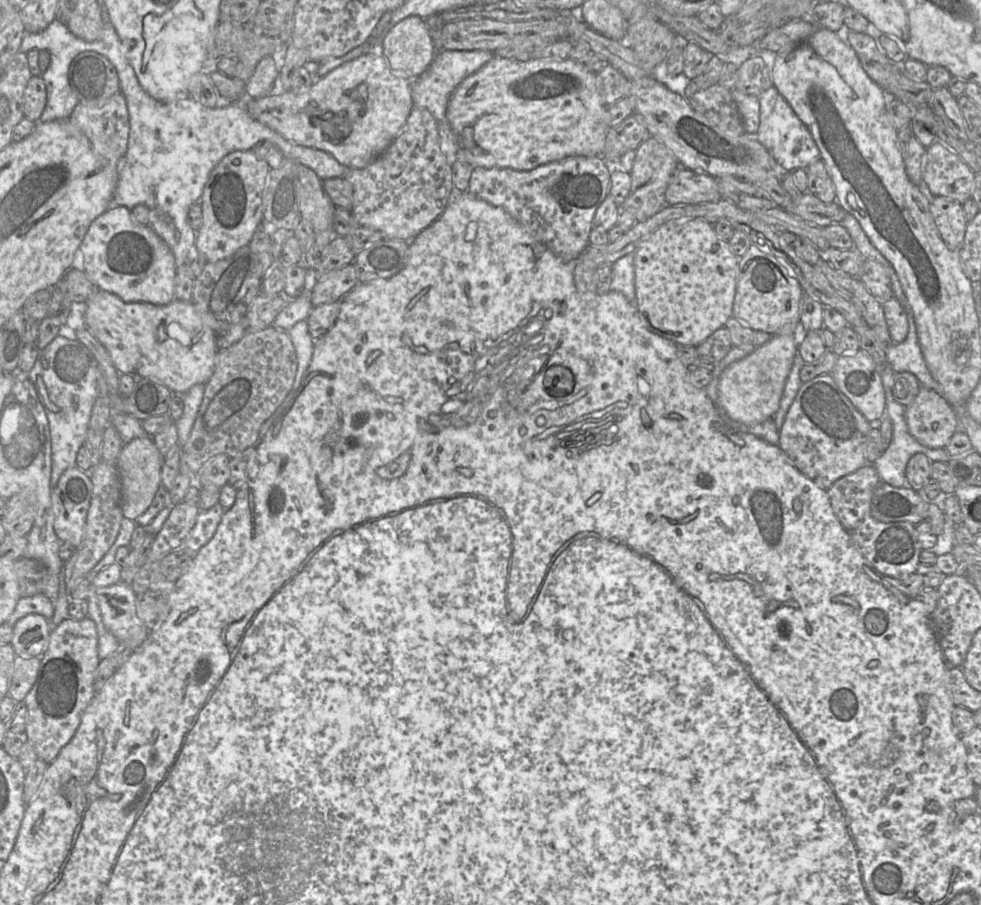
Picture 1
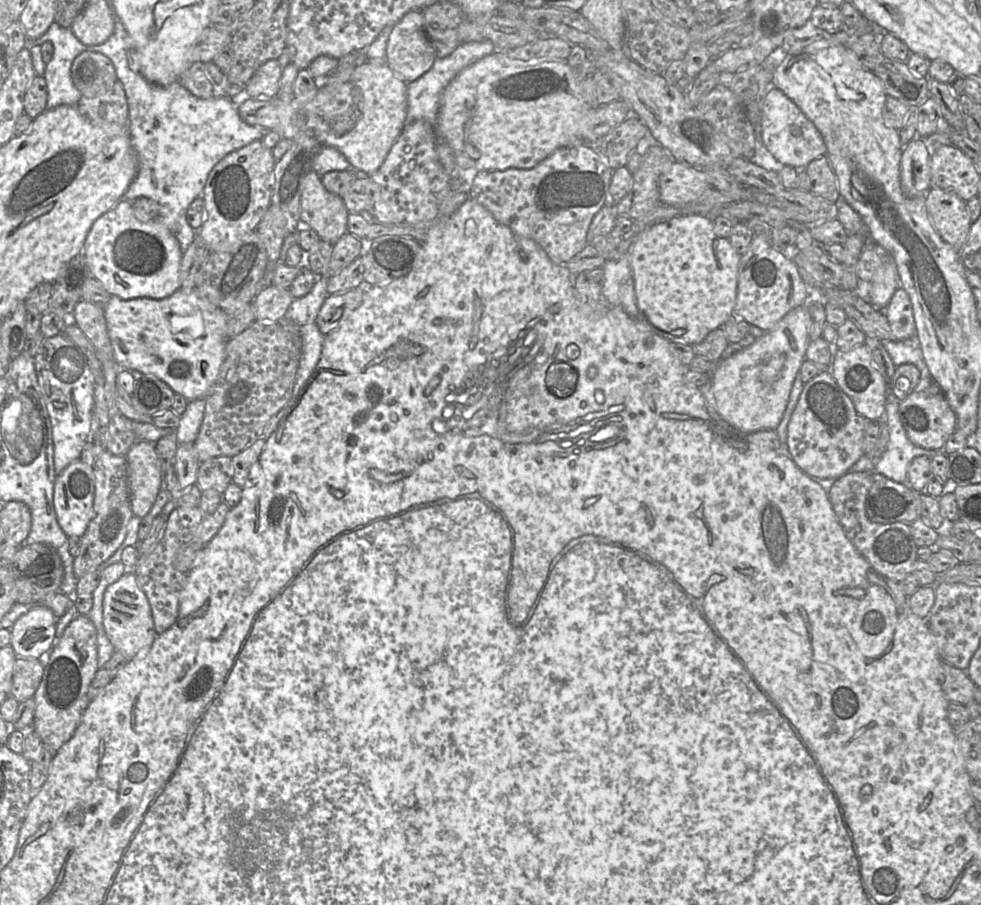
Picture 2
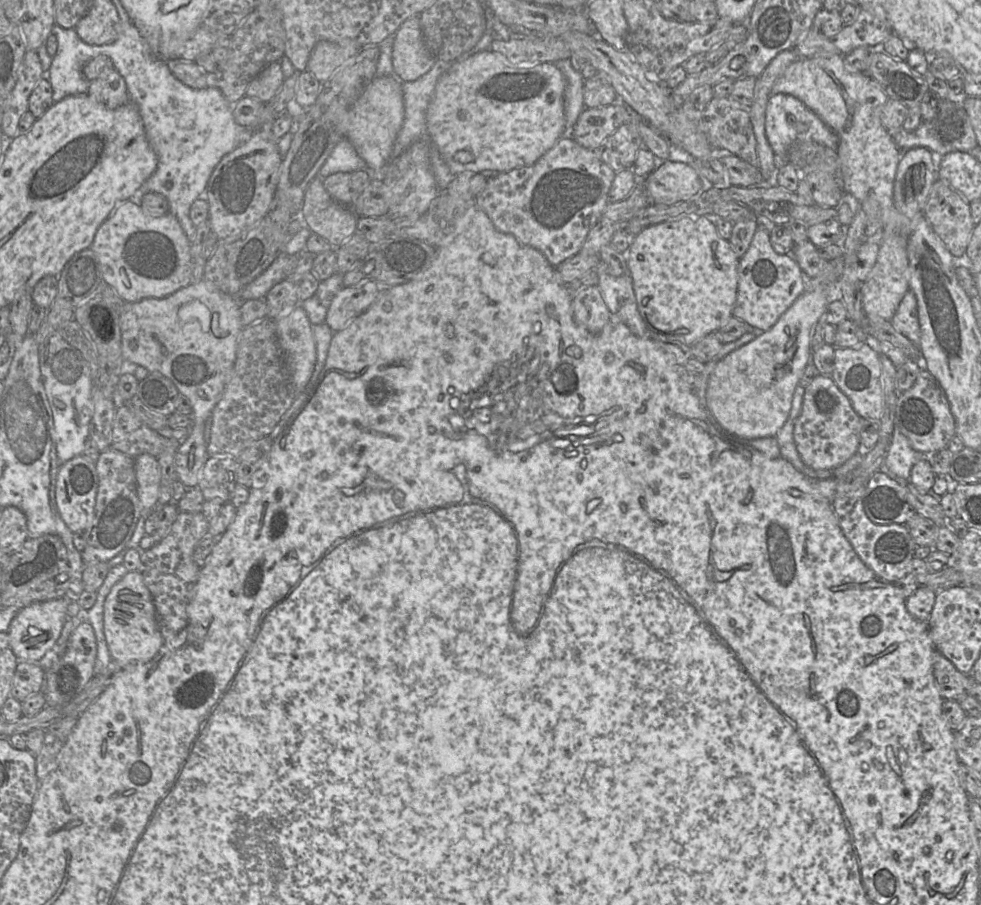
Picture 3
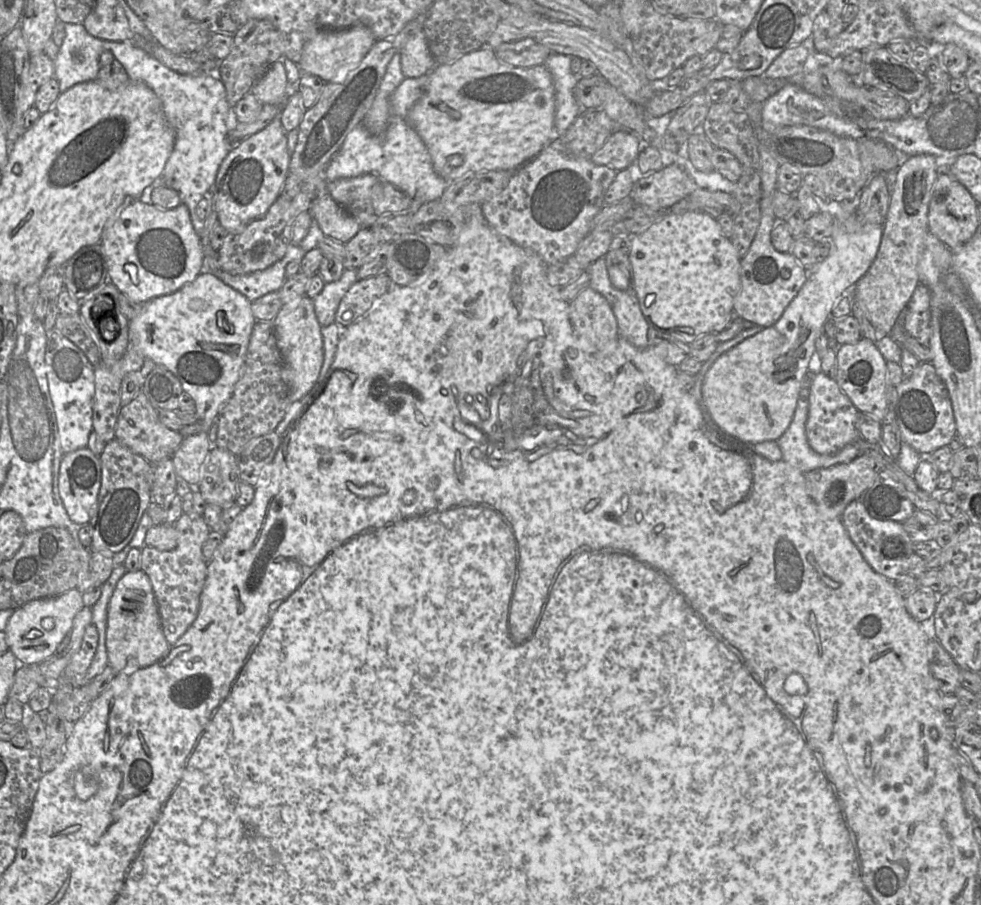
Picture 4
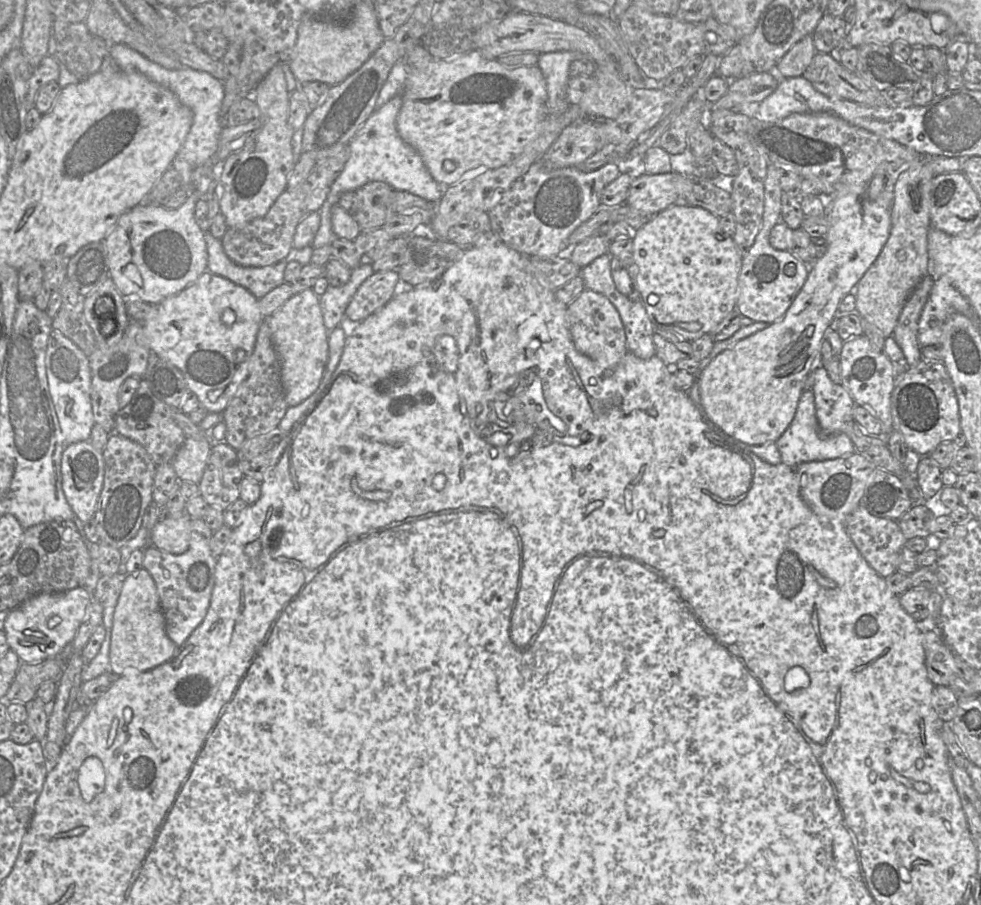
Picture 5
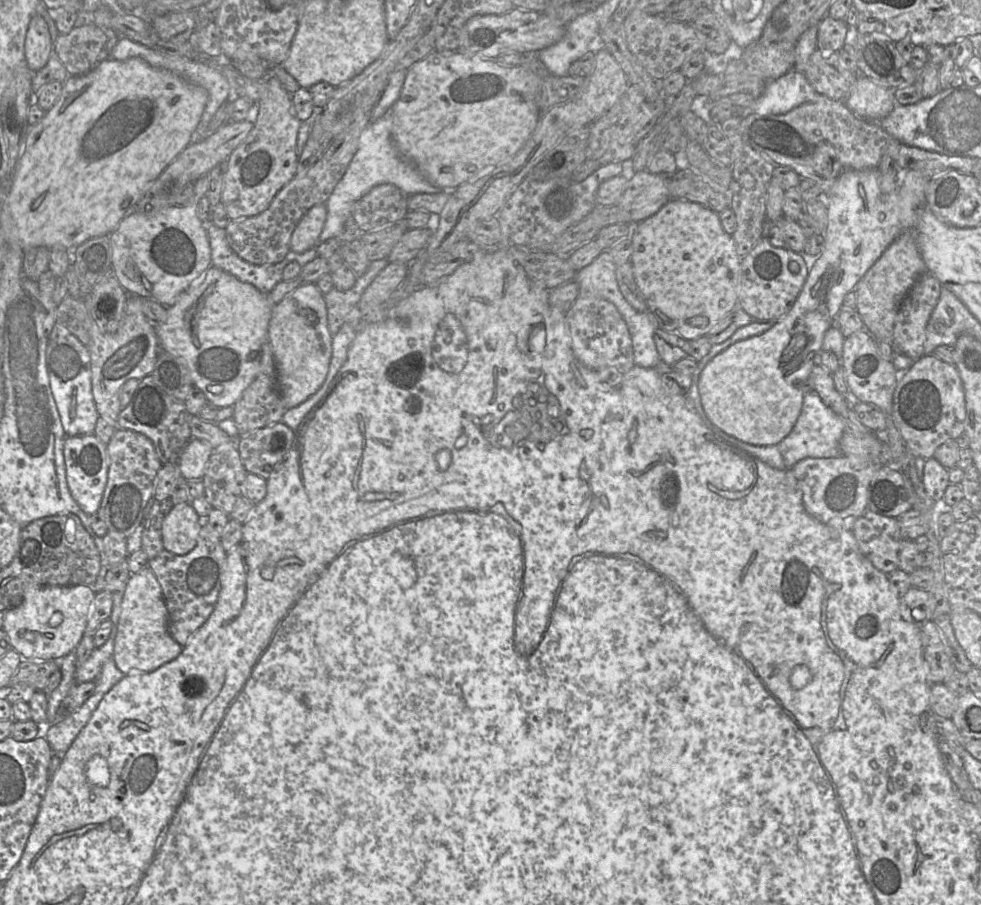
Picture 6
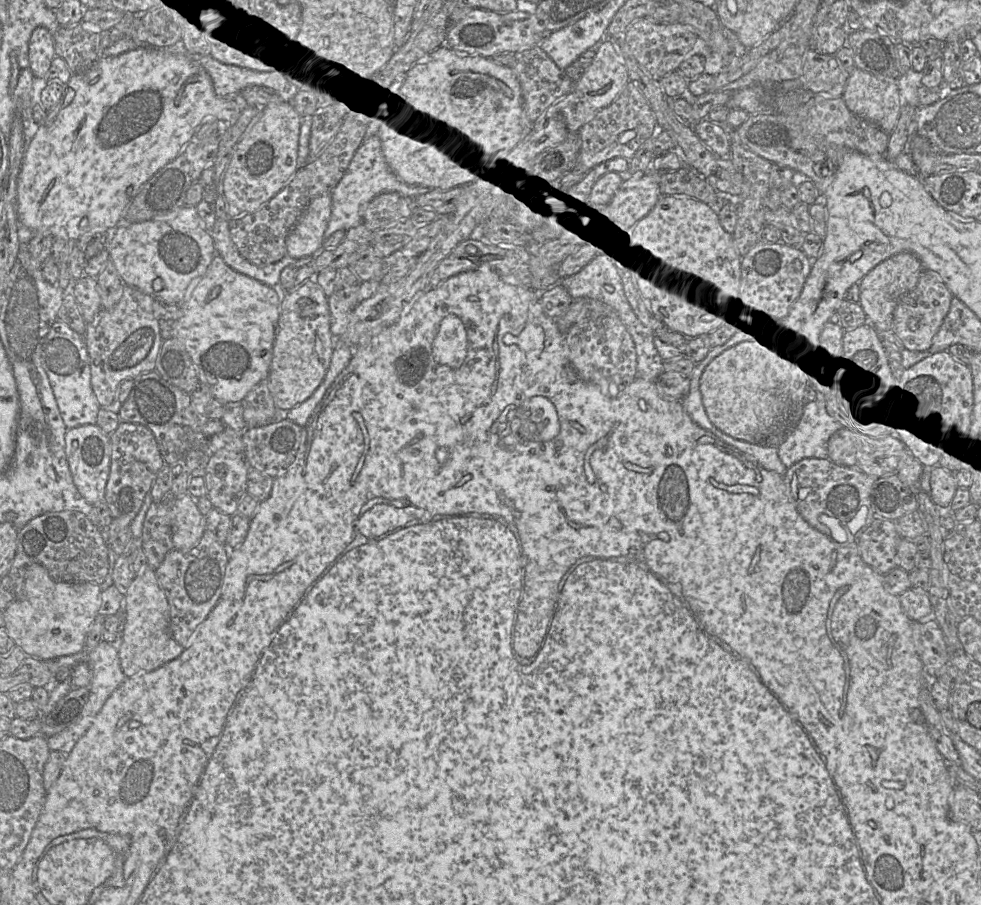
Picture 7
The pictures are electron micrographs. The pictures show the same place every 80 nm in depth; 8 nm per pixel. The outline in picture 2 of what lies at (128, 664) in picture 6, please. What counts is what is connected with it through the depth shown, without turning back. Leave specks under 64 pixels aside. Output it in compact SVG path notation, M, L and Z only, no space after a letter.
M126 572L120 579L107 587L103 596L103 626L115 651L122 653L128 660L146 652L155 642L155 631L151 607L145 593L139 588L134 572Z

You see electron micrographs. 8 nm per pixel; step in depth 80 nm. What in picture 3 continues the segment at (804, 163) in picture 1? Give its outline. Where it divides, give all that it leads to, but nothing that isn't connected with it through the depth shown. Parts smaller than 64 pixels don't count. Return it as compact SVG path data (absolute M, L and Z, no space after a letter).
M777 93L768 99L765 112L765 135L778 160L786 161L790 147L797 141L810 141L837 150L837 135L799 99L789 94Z

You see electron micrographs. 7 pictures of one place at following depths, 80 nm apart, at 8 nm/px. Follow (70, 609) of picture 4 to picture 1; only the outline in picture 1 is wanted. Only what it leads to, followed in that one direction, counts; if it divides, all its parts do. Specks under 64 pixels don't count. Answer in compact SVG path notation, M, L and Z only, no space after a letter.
M28 614L20 618L13 626L13 637L10 644L16 655L23 657L38 656L40 657L41 664L41 654L49 642L50 632L50 624L44 616L40 614Z

